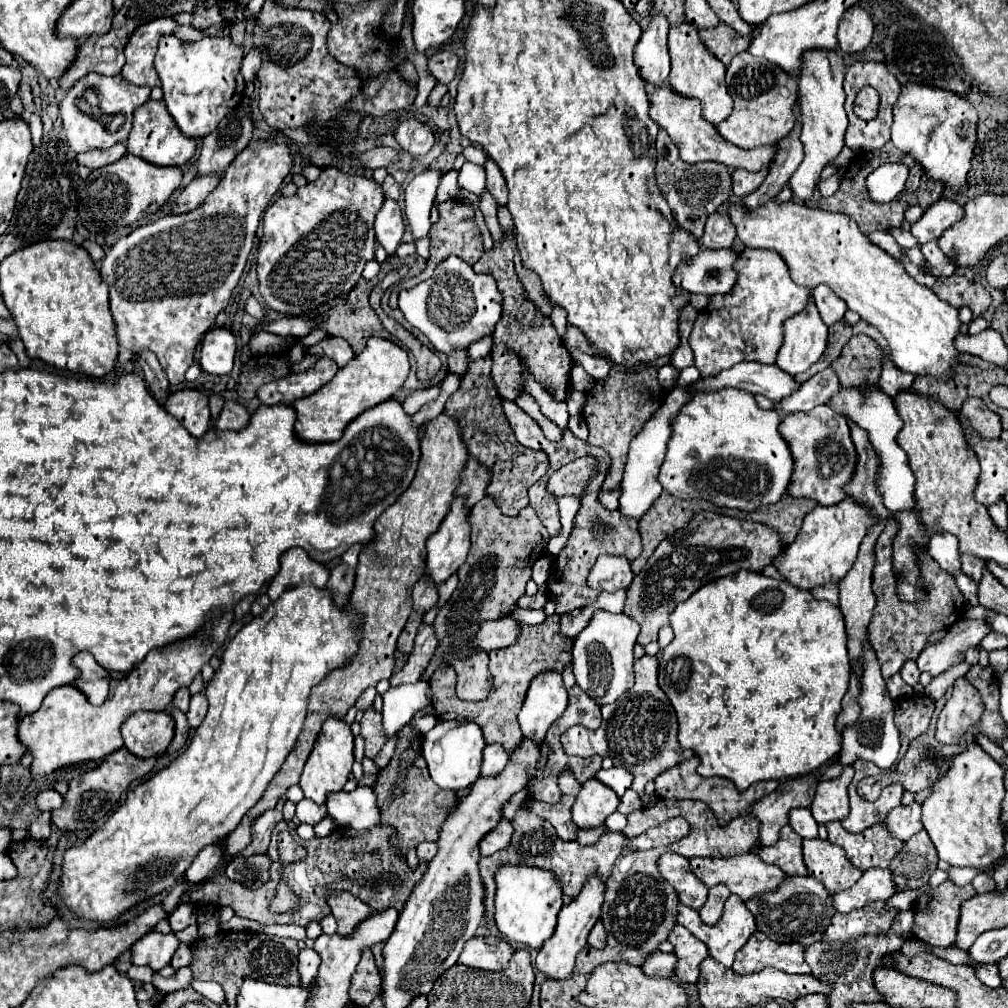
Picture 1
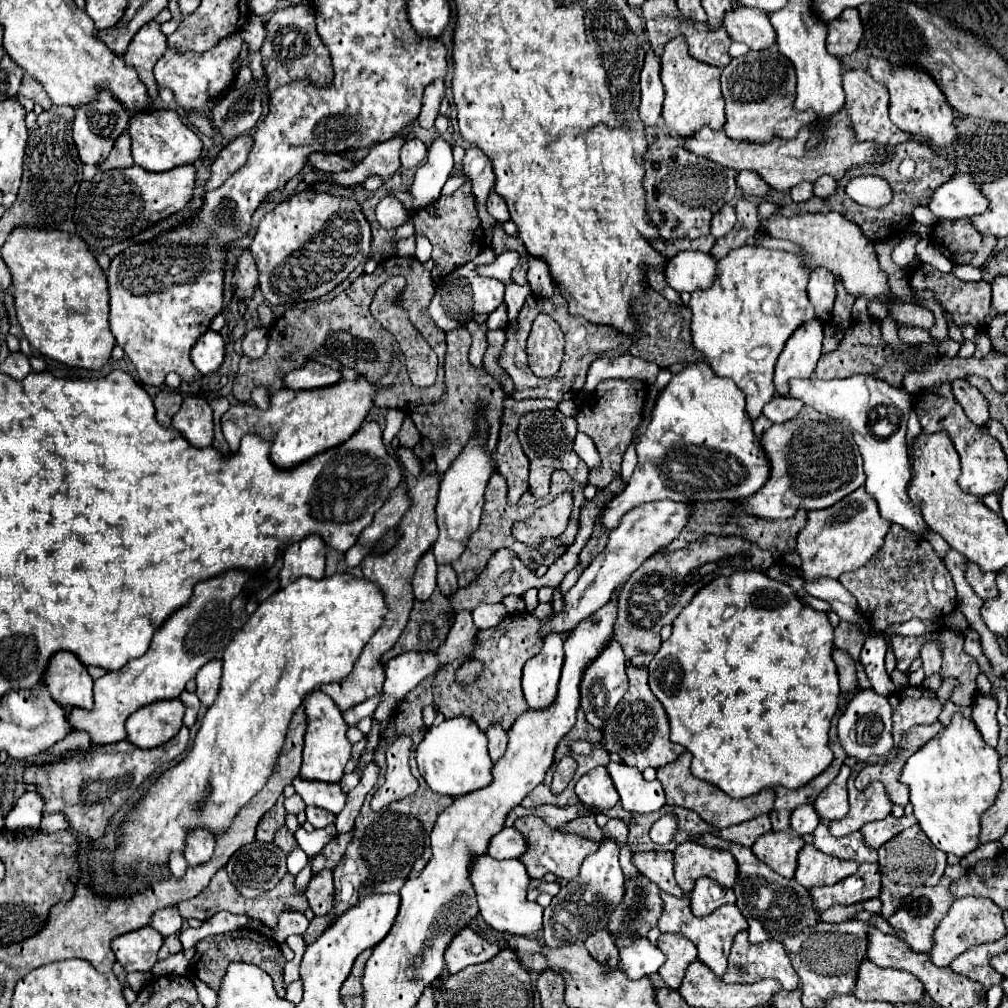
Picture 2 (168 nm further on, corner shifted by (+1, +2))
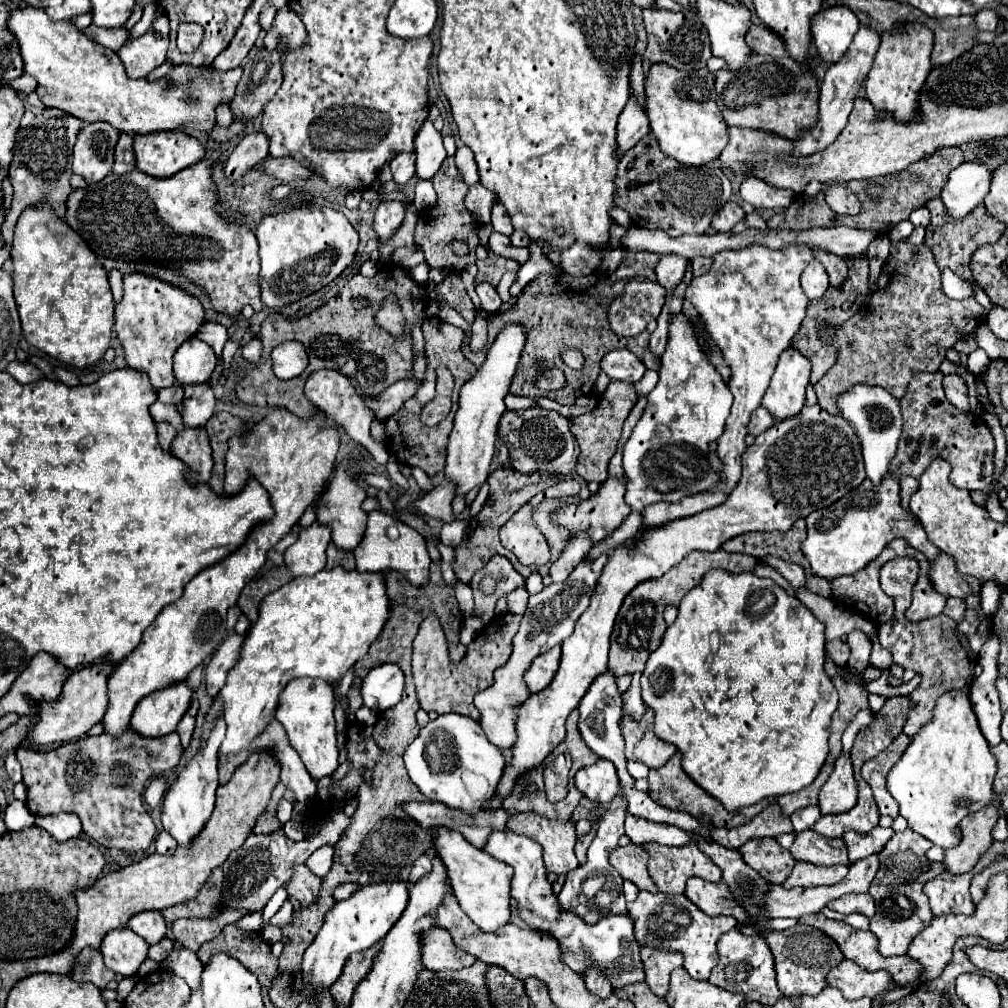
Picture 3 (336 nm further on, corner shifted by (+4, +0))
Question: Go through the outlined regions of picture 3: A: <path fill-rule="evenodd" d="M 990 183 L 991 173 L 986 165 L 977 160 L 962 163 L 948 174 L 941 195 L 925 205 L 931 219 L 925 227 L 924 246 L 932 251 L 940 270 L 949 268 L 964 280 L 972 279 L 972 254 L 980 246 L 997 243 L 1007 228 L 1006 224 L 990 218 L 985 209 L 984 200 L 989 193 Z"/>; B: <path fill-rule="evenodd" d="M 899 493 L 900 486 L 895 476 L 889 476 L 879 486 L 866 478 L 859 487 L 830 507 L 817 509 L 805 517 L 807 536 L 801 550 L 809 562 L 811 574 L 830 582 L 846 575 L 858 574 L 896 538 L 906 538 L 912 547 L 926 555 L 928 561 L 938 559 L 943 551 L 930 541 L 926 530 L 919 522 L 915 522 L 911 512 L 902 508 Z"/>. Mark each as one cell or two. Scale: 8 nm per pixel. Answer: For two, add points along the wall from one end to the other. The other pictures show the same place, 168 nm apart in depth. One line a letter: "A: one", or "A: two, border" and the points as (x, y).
A: two, border (940, 196), (943, 207), (954, 218), (963, 218), (977, 206), (983, 206)
B: one

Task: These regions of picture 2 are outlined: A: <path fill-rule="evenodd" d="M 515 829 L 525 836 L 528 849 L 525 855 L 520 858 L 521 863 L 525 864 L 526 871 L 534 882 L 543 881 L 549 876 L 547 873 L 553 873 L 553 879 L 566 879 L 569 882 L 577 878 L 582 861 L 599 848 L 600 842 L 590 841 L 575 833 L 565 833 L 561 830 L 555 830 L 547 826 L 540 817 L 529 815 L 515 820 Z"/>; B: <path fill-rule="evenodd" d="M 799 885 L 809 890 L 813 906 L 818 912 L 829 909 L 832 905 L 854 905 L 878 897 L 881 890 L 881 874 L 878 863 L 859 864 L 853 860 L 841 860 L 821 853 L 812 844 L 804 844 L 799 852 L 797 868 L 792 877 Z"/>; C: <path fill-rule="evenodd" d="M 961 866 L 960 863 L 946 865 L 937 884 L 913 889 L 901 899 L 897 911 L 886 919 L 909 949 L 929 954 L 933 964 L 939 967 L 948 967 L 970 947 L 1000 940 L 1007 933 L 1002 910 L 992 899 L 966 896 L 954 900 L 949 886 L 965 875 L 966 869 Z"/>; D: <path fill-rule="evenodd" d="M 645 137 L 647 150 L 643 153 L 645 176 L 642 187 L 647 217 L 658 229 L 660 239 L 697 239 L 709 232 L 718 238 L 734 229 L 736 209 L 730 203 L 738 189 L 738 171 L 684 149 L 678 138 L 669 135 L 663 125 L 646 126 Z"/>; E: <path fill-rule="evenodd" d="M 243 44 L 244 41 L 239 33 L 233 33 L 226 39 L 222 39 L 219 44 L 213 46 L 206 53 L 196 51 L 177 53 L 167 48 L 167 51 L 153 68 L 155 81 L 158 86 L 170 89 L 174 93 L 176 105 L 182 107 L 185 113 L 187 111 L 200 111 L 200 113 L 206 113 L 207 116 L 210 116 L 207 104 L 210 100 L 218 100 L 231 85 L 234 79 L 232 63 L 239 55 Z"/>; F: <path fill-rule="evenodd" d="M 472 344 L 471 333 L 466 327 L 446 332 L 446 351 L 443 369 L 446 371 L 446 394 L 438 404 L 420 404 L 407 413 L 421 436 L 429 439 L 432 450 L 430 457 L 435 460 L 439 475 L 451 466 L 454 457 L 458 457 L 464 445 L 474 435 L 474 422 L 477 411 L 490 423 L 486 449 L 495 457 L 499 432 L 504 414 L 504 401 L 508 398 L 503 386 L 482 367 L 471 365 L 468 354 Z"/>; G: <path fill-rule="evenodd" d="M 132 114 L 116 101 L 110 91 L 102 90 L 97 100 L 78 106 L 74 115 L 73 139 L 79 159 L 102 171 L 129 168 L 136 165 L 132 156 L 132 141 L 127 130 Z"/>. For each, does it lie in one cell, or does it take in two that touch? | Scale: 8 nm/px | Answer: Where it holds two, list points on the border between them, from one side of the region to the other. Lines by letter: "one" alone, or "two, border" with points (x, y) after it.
A: one
B: two, border (860, 864), (854, 873), (838, 882), (828, 885), (816, 885), (809, 890)
C: two, border (954, 900), (932, 931), (932, 944), (928, 949), (928, 953)
D: two, border (729, 204), (725, 204), (711, 218), (710, 231)
E: one
F: one
G: two, border (126, 128), (114, 140), (105, 160), (98, 166)

